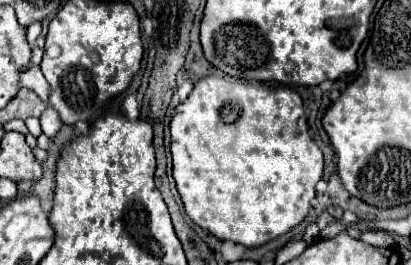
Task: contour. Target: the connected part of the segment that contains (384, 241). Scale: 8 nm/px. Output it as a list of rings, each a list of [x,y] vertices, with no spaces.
[[[371,229],[371,231],[365,231],[365,233],[361,235],[361,239],[363,239],[365,243],[369,243],[369,245],[375,245],[375,247],[389,247],[389,249],[395,247],[395,239],[393,239],[393,235],[387,233],[387,231]]]

